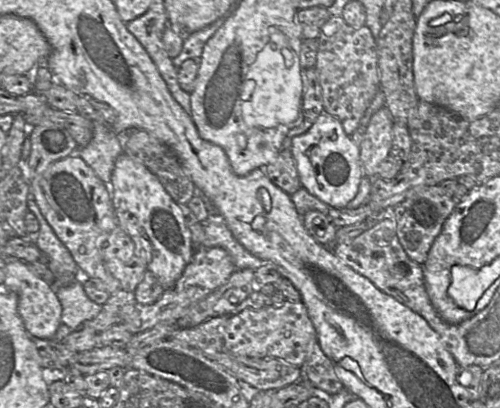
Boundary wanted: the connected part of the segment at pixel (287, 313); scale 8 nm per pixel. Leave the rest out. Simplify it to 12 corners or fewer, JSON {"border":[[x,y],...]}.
{"border":[[303,302],[244,307],[223,338],[235,355],[299,368],[318,341]]}

